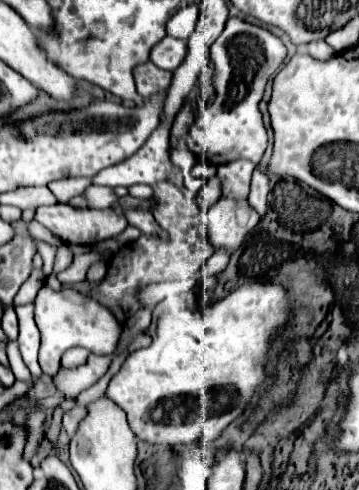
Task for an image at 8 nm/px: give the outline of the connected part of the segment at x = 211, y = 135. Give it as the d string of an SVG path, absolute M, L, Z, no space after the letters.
M236 16L228 20L224 32L212 44L210 54L216 64L216 100L212 100L212 104L200 104L196 124L188 130L188 150L192 150L202 162L214 166L238 158L258 164L268 142L258 104L268 78L284 62L286 48L270 30Z

